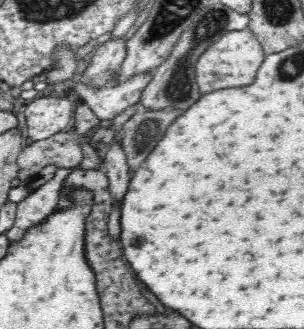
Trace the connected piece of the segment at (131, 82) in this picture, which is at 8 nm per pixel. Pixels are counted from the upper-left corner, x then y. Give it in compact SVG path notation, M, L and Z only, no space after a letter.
M140 73L130 77L121 85L96 89L96 87L79 83L75 90L100 120L112 121L128 107L139 102L146 84L150 82L150 78L152 78L152 74Z

